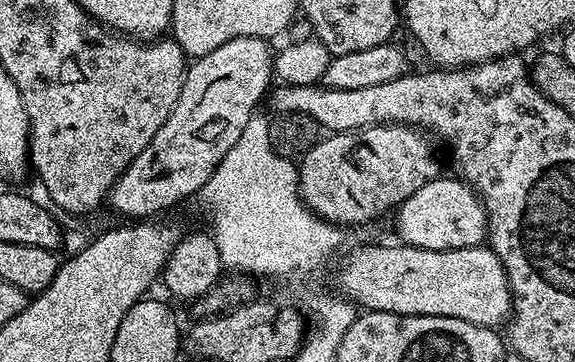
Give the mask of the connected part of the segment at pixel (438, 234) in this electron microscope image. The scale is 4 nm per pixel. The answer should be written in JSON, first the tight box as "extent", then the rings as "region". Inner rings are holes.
{"extent":[394,177,487,249],"region":[[[440,177],[421,185],[394,212],[395,227],[404,244],[421,249],[465,249],[478,247],[487,237],[487,211],[479,196],[457,177]]]}

